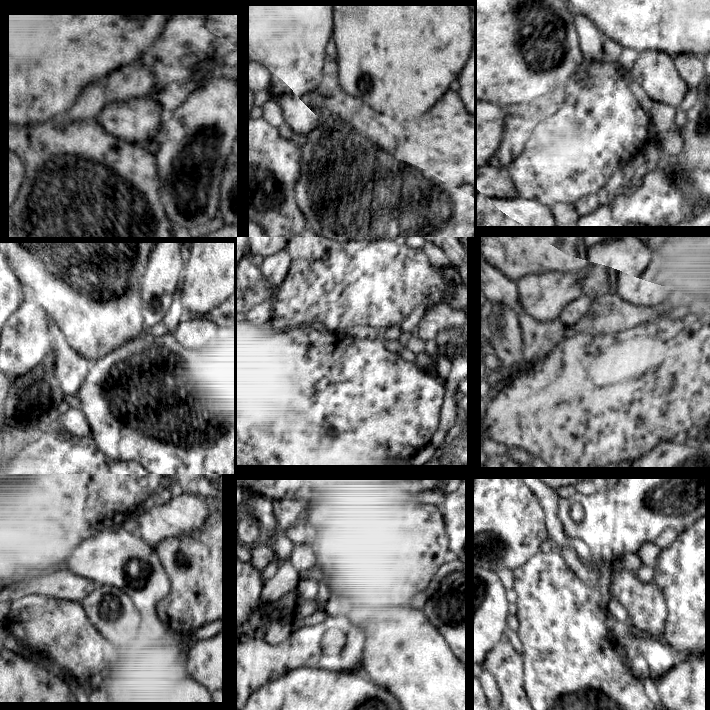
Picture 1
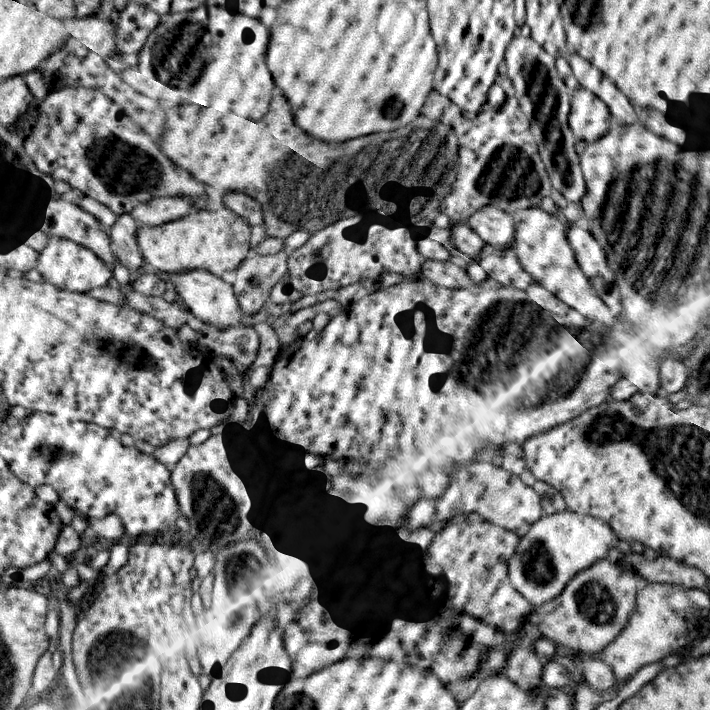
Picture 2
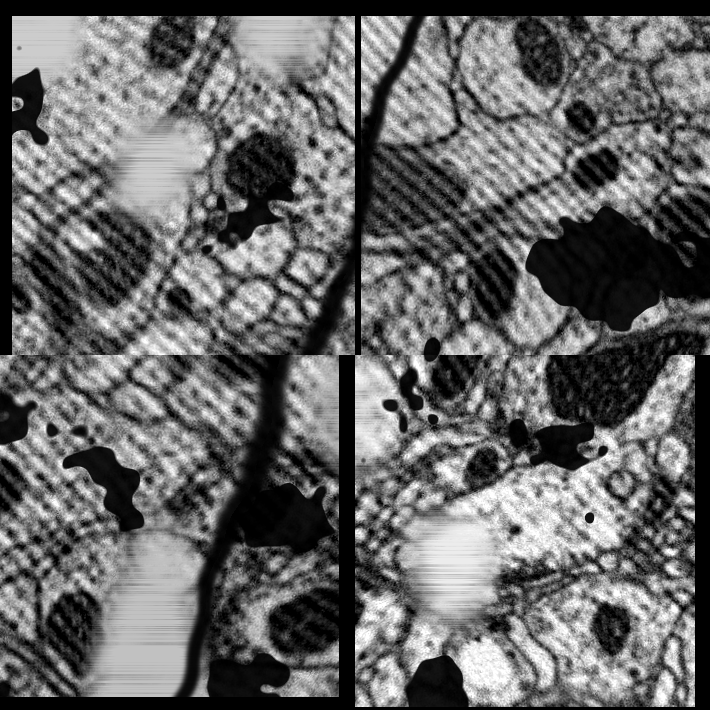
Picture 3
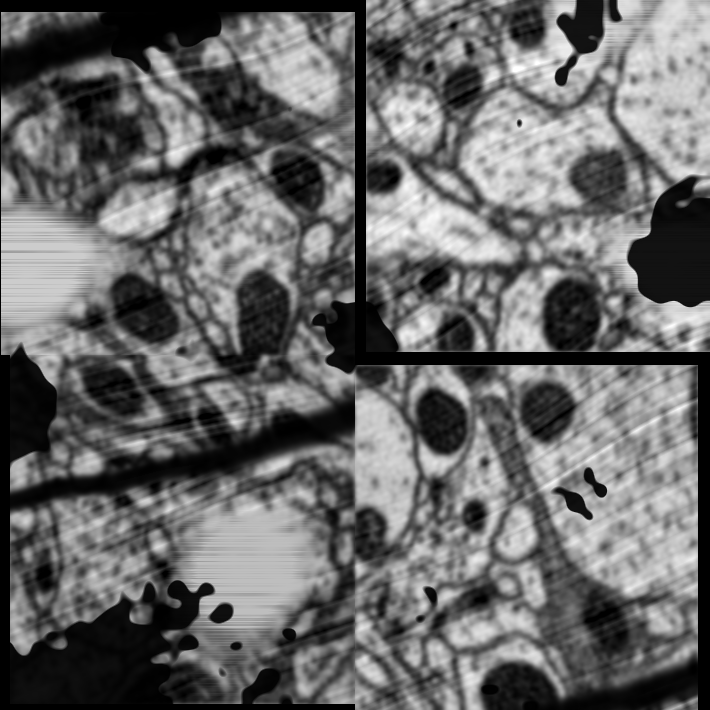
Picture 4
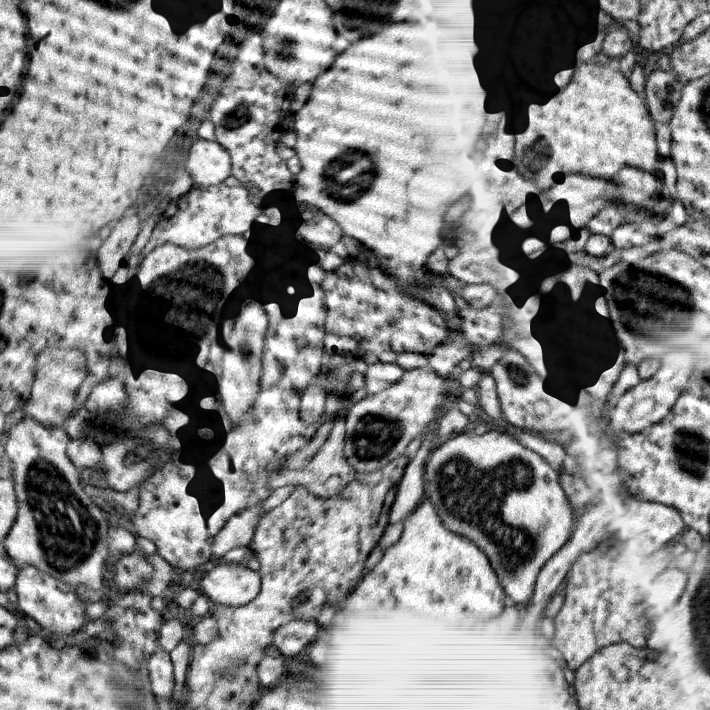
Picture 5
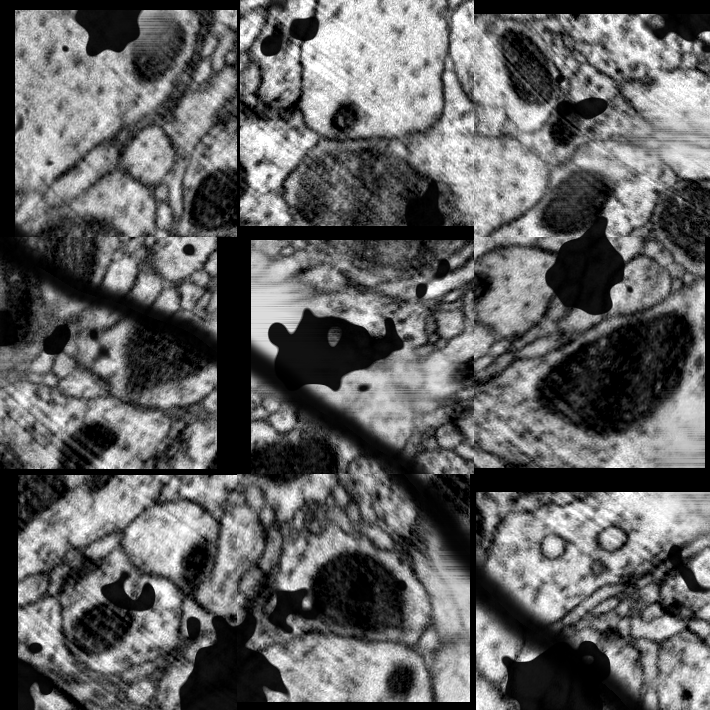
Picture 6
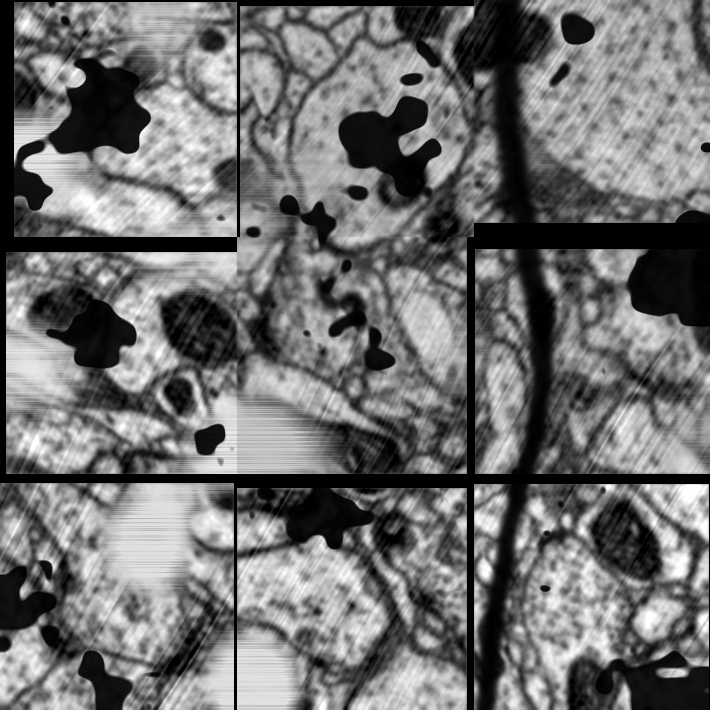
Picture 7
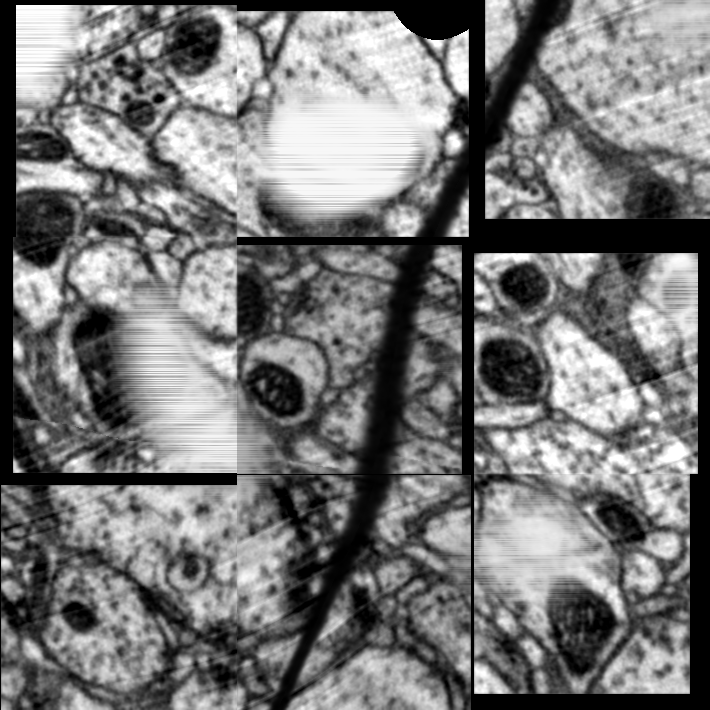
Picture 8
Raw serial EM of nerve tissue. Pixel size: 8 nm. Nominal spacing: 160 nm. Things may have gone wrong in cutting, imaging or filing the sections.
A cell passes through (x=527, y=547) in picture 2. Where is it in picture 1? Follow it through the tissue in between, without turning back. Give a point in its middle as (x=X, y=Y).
(x=115, y=558)

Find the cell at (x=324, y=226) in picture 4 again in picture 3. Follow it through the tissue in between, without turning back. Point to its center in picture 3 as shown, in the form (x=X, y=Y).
(x=11, y=606)

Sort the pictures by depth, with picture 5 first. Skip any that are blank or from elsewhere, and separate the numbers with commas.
5, 7, 4, 8, 3, 6, 2, 1

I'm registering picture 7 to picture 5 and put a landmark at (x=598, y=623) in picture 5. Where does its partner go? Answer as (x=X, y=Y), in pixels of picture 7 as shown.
(x=130, y=619)

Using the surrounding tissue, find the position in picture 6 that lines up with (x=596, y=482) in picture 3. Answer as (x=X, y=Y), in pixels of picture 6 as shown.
(x=608, y=520)

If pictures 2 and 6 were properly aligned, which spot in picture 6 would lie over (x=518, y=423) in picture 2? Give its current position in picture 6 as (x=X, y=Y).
(x=162, y=406)

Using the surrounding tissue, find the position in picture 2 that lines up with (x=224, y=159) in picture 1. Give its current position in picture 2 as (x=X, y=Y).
(x=537, y=138)

